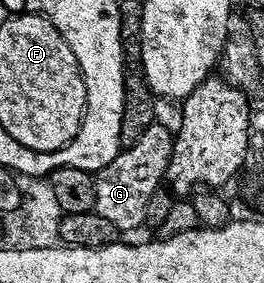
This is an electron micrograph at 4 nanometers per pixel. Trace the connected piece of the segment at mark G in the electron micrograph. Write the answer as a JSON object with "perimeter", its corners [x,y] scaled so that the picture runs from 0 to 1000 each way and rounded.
{"perimeter":[[[591,424],[576,431],[564,452],[549,452],[549,466],[519,495],[519,509],[500,516],[470,516],[424,572],[398,580],[398,594],[383,594],[360,615],[360,742],[383,763],[398,763],[398,777],[413,777],[413,792],[428,792],[439,816],[530,809],[553,777],[553,739],[564,724],[564,700],[580,678],[621,654],[633,625],[633,583],[648,562],[655,537],[655,459],[633,445],[614,445],[614,428]]]}

